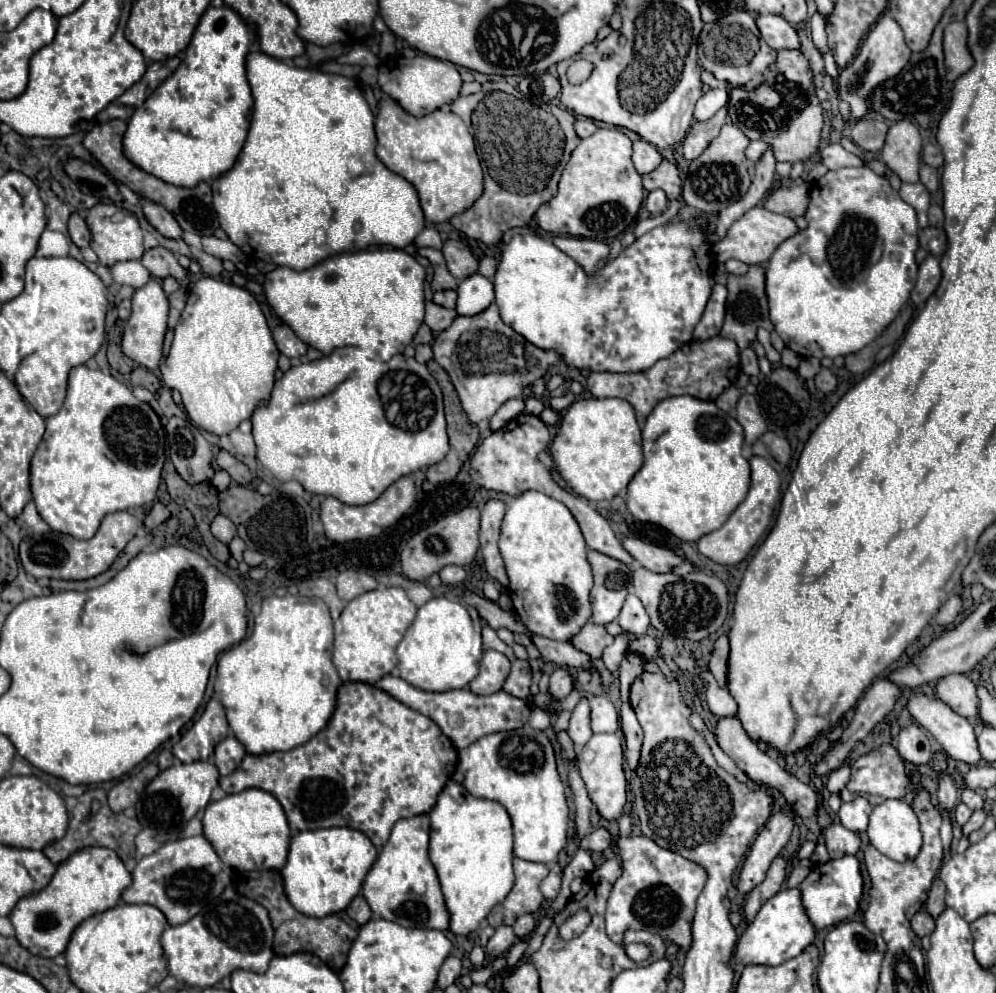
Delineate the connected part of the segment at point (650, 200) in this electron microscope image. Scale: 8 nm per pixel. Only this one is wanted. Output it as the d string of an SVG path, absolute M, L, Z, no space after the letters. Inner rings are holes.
M660 188L652 190L652 192L648 194L646 202L644 202L644 208L646 208L650 214L660 214L662 210L666 210L666 206L668 206L668 198L666 198L664 190L660 190Z

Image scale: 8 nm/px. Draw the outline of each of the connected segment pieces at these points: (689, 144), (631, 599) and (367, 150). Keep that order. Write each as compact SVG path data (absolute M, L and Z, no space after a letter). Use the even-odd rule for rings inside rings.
M722 108L710 120L696 122L688 130L688 134L684 138L684 144L682 144L682 152L684 152L686 160L698 158L698 154L702 154L702 150L710 144L710 140L718 136L718 132L720 132L720 128L722 128L722 124L726 120L726 114L728 114L726 108Z
M628 594L626 602L620 610L620 616L618 616L618 624L622 626L622 632L636 636L636 638L640 638L648 632L650 618L648 618L642 602L634 594Z
M250 52L248 60L246 60L246 70L248 70L248 82L250 82L254 100L262 102L264 98L272 98L272 96L280 94L282 96L282 110L254 110L250 130L248 130L248 138L246 138L246 144L240 152L240 158L236 160L236 164L228 172L220 174L212 184L212 188L214 188L212 190L214 210L216 210L216 216L218 216L220 228L228 234L228 238L244 254L254 256L254 258L264 260L264 262L270 262L270 264L276 264L276 266L288 266L292 270L306 270L306 266L314 266L314 262L322 262L322 258L328 258L330 254L342 254L342 252L350 252L350 250L364 250L368 246L406 248L410 242L414 242L414 238L426 226L426 218L424 218L424 212L420 208L418 192L408 180L404 180L396 172L388 170L388 174L386 174L386 166L378 160L378 156L374 152L374 148L376 148L374 114L358 84L352 78L346 78L346 76L338 74L326 74L326 72L319 69L304 70L304 68L288 66L286 62L276 60L276 58L272 58L264 52Z

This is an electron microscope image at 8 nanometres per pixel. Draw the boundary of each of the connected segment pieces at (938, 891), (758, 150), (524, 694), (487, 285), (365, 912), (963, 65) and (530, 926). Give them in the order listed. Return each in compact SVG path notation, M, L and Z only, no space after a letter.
M936 878L932 882L932 894L928 894L928 900L926 900L926 912L932 918L938 918L938 914L946 908L944 896L946 896L946 886L942 886L942 882Z
M750 142L750 146L746 148L746 156L748 156L752 162L758 162L764 152L766 152L766 144L764 144L764 142Z
M514 660L512 662L512 670L506 678L504 684L504 692L522 698L522 700L530 700L530 682L532 682L532 670L530 670L530 662L528 660Z
M474 272L472 276L464 278L458 284L458 300L456 300L456 312L460 316L474 316L486 310L494 302L494 286L492 282Z
M360 894L350 902L350 906L346 908L346 914L348 914L352 920L356 920L358 924L366 924L366 922L372 918L372 910L370 910L370 906L366 904L364 896L360 896Z
M950 22L944 28L944 58L946 58L946 76L950 82L964 74L974 60L966 50L966 24L964 22Z
M524 914L524 916L520 916L516 920L516 924L512 928L514 928L514 934L518 938L528 938L534 932L534 928L536 928L536 920L534 920L532 914Z

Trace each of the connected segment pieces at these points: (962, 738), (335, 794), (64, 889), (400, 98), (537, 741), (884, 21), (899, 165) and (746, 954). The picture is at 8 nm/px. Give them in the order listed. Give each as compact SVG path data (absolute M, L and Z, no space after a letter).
M914 690L910 694L908 702L906 702L906 708L912 714L912 718L936 738L936 742L942 746L942 750L948 756L952 756L954 760L962 760L966 764L978 764L980 762L978 744L976 744L976 736L974 736L974 726L966 718L954 714L954 710L950 710L942 700L938 700L936 696L926 696L924 692Z
M344 682L338 688L338 700L332 718L314 738L288 752L270 752L260 756L246 754L238 770L220 778L220 788L226 794L242 792L246 788L260 788L270 792L282 804L288 824L294 832L350 826L362 830L374 842L374 846L380 848L386 844L394 822L400 818L428 814L432 810L440 790L454 774L456 764L456 746L428 716L408 708L372 684Z
M88 846L74 852L70 858L58 864L56 874L46 888L20 898L10 912L18 942L34 956L54 958L62 954L74 928L82 920L114 908L120 902L122 890L130 886L130 882L132 876L114 850Z
M420 54L414 58L398 58L398 60L384 62L380 66L378 84L382 86L384 94L394 98L404 110L408 110L414 116L422 116L456 100L462 88L462 78L454 64Z
M530 726L488 736L476 742L488 744L488 752L466 772L464 788L476 798L496 800L508 810L514 826L514 854L518 858L542 864L556 860L566 846L568 806L550 738Z
M884 14L880 16L880 20L876 22L876 26L870 30L870 34L866 36L864 44L860 46L856 58L852 60L850 66L846 66L840 76L838 76L838 86L840 86L840 96L850 104L852 108L852 122L860 120L862 116L866 116L870 112L866 98L870 96L870 92L882 84L886 78L892 78L894 74L898 74L902 70L902 66L906 66L910 58L910 48L904 42L904 34L902 28L898 26L898 22L894 22L892 16Z
M910 120L890 124L886 144L880 150L884 164L900 176L902 182L918 182L920 168L920 132Z
M798 888L780 890L774 894L756 914L756 918L746 926L742 936L736 942L732 952L732 962L748 966L748 964L762 964L762 966L778 966L794 956L798 956L808 944L814 940L814 926L806 918L806 910L802 910L802 900Z

